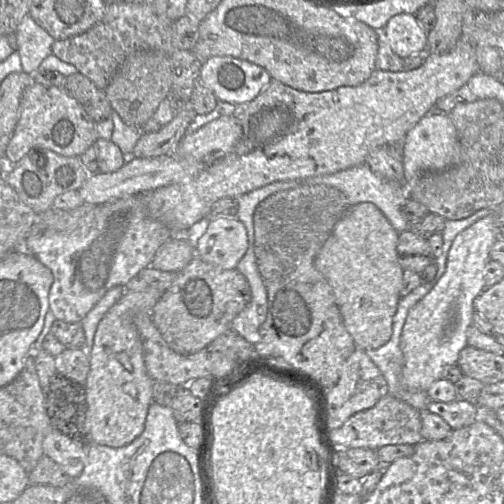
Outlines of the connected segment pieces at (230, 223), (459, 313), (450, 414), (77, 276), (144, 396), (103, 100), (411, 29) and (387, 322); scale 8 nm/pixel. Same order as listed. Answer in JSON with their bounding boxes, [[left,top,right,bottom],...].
[[196,218,248,269],[400,212,500,391],[426,399,482,430],[23,195,172,323],[85,288,163,448],[64,72,113,123],[384,13,427,58],[314,202,403,350]]

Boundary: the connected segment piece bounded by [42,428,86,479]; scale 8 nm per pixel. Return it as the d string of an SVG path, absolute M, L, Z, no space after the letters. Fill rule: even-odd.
M52 429L45 436L44 455L61 466L71 478L77 478L86 465L86 449L76 444L57 429Z

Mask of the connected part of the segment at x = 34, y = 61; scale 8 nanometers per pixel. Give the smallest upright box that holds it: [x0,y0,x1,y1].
[16,15,55,74]

